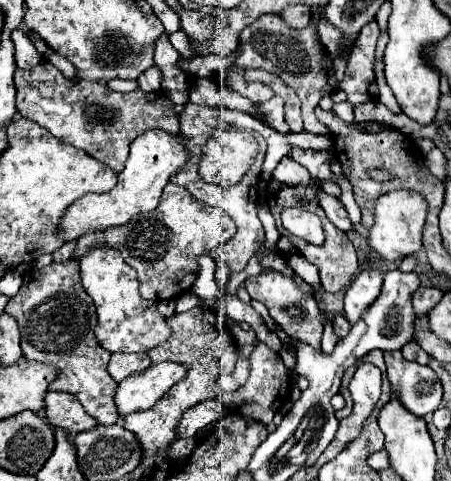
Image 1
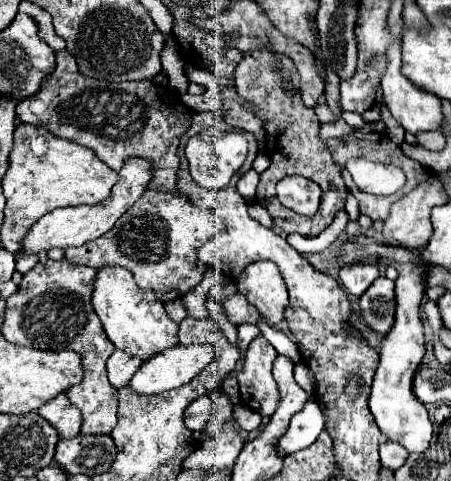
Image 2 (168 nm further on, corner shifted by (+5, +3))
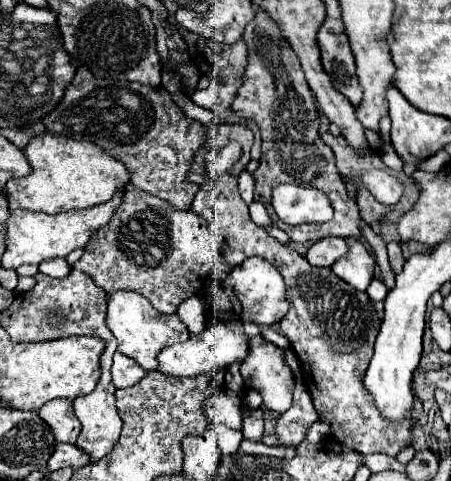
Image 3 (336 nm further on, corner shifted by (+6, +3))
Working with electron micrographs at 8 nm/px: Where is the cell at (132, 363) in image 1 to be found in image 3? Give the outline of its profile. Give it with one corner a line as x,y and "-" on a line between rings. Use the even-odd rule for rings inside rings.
115,352
111,374
113,374
115,388
127,388
127,386
137,384
145,376
145,370
141,366
137,366
137,362
129,360
129,356

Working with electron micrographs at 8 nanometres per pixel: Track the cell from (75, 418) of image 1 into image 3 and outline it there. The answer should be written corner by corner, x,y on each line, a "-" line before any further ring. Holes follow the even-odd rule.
57,398
39,408
39,416
51,426
57,442
75,444
81,434
81,422
73,414
73,406
65,398

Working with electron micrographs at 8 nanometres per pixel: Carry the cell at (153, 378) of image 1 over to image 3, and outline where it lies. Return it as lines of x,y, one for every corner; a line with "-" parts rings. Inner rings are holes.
217,322
205,328
205,332
191,336
183,344
173,344
167,346
159,354
159,372
169,374
169,376
197,376
201,372
207,372
211,368
227,368
237,360
243,360
249,352
249,338
243,332
243,326
239,322

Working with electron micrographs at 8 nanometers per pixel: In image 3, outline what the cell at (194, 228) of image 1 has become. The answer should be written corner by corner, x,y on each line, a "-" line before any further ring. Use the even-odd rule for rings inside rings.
129,184
125,188
121,206
113,212
113,218
105,226
101,226
97,232
91,234
91,240
85,246
85,254
73,264
73,268
89,274
93,282
101,290
105,290
107,296
117,290
133,290
145,296
161,314
173,314
177,312
177,306
183,300
199,292
205,276
211,272
209,260
205,256
205,246
209,238
211,234
205,218
201,218
195,212
177,210
169,202

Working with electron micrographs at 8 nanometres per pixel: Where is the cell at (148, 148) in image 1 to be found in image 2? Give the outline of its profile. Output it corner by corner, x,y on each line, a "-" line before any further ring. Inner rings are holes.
128,158
122,166
122,170
118,172
120,178
114,184
110,198
106,198
100,204
82,204
82,206
70,206
70,208
56,208
52,212
48,212
46,216
42,216
32,230
28,232
28,236
24,238
22,250
26,254
38,254
40,250
50,250
50,248
70,248
70,246
82,246
88,240
96,240
98,236
106,234
114,222
126,214
126,210
130,210
130,206
146,192
146,186
152,180
152,162
148,158

